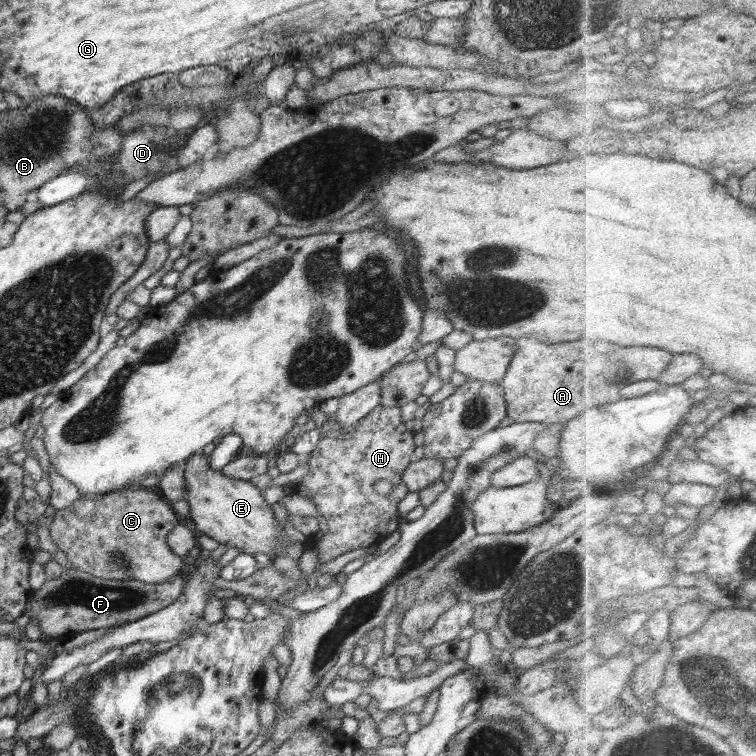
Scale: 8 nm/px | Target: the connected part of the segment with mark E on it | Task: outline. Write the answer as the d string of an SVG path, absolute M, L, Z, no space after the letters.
M202 452L190 456L183 464L186 484L185 498L190 506L190 518L198 533L225 543L231 554L236 552L254 555L266 553L275 559L285 551L289 543L286 532L278 526L272 508L263 498L264 492L246 480L233 480L221 470L213 470L209 456Z

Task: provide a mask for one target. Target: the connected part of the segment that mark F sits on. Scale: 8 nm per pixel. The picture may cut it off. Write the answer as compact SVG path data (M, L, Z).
M72 566L67 568L64 579L47 582L40 590L32 591L28 599L28 613L31 622L36 620L43 638L75 635L88 630L122 626L150 616L172 604L182 595L185 583L182 572L166 582L147 584L138 580L108 580L81 572Z

